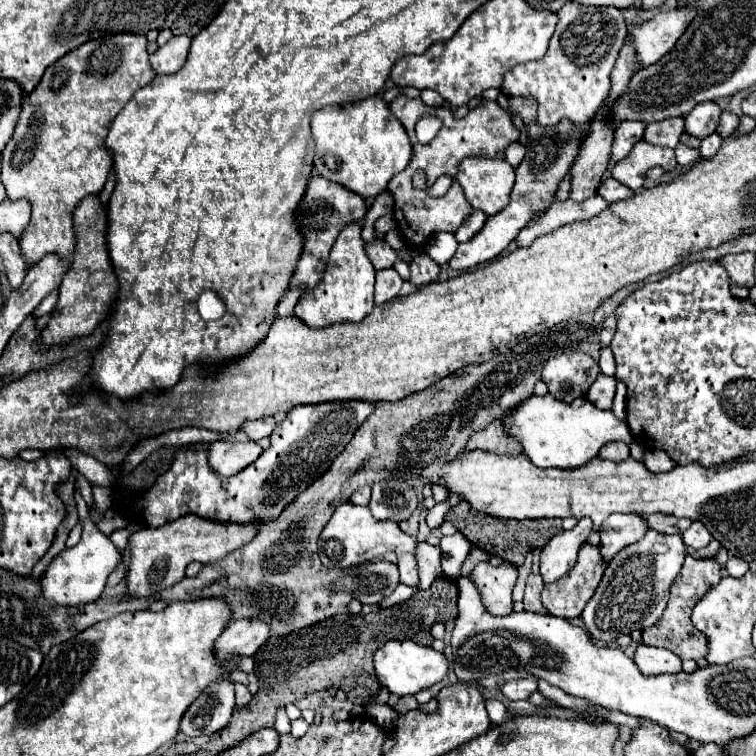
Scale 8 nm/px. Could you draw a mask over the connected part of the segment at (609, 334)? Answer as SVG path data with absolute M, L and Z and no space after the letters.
M610 315L610 317L604 321L604 325L602 325L602 339L600 339L600 347L602 347L602 349L610 345L612 337L614 337L614 329L616 329L616 325L614 325L614 315Z

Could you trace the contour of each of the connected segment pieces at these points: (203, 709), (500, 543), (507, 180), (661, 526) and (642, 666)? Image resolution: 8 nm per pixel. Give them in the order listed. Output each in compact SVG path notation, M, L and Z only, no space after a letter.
M230 681L216 683L190 705L180 729L188 737L210 737L228 725L234 709L234 685Z
M468 503L466 505L458 505L456 507L456 529L476 547L484 549L490 555L496 555L508 563L514 565L522 565L526 555L538 547L544 547L550 537L554 537L556 533L562 531L562 519L524 519L524 521L516 521L516 519L498 519L486 513L476 513L476 511L468 511Z
M468 157L460 163L458 181L474 209L494 215L508 207L514 185L514 167L504 159Z
M652 513L646 517L646 521L658 533L684 533L684 529L688 529L688 525L692 523L688 519L678 519L666 513Z
M638 643L634 663L638 665L640 673L644 675L660 675L660 673L680 673L682 661L678 655L666 649L656 649Z

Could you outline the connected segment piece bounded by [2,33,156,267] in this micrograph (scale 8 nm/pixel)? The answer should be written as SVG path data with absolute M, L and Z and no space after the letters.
M108 35L108 37L102 37L102 39L92 39L92 41L86 41L84 45L72 49L72 53L66 53L60 61L52 63L46 73L42 75L42 81L36 85L36 89L24 97L22 101L22 113L20 113L20 121L16 125L16 131L12 135L12 141L8 141L6 149L2 151L2 183L6 185L6 191L8 191L8 197L10 199L28 199L32 203L32 219L30 219L30 225L26 227L22 239L20 239L20 251L26 259L26 265L34 265L38 263L46 253L58 253L60 257L72 257L74 253L74 247L76 247L76 233L72 233L72 209L76 209L76 205L86 197L86 195L92 195L92 193L100 193L104 183L106 183L106 177L114 165L114 155L110 153L110 149L106 147L106 135L110 131L110 123L112 119L120 113L120 109L132 99L132 95L140 89L140 87L146 87L150 85L150 81L156 77L154 69L150 67L150 61L148 61L148 51L146 51L146 37L144 35Z

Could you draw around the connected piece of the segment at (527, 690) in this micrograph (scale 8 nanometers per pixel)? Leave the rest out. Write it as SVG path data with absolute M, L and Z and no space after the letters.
M512 679L502 685L500 689L508 701L520 701L528 699L530 693L536 691L536 681L534 679Z

